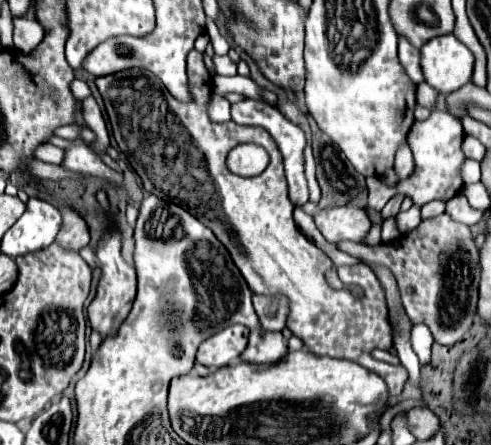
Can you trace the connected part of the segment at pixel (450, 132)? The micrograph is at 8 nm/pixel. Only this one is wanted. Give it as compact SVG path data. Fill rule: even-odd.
M433 110L431 116L423 122L415 122L413 128L409 130L409 148L413 153L415 170L413 174L399 182L397 192L407 194L413 201L411 210L400 212L397 219L397 228L400 233L405 234L416 228L421 222L420 208L423 204L431 200L441 200L447 202L463 189L463 180L461 178L461 164L465 160L461 142L463 142L463 126L457 118L449 116L447 112Z

